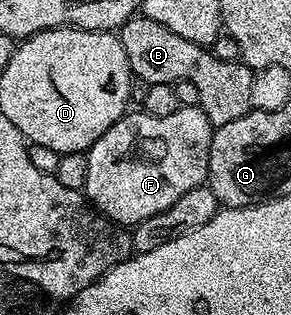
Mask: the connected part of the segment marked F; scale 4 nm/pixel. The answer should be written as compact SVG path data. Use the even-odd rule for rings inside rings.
M182 106L167 118L155 118L144 110L133 111L120 116L87 150L84 195L102 216L118 226L132 226L167 210L187 190L200 188L209 179L209 151L215 128L200 106Z

